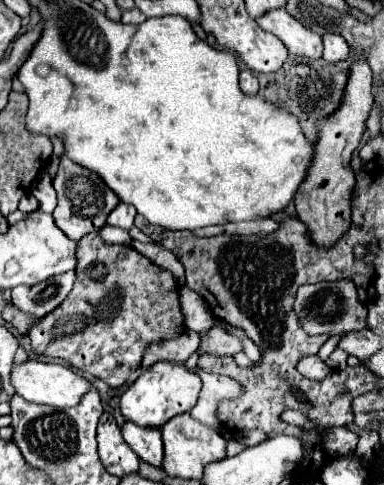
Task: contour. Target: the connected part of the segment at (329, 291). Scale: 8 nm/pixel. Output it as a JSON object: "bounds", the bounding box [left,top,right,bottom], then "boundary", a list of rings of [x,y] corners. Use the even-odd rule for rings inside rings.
{"bounds":[294,280,368,334],"boundary":[[[350,280],[328,282],[328,284],[306,284],[298,288],[294,310],[302,320],[302,328],[310,334],[346,334],[352,330],[368,328],[368,308],[358,302],[356,286]]]}

